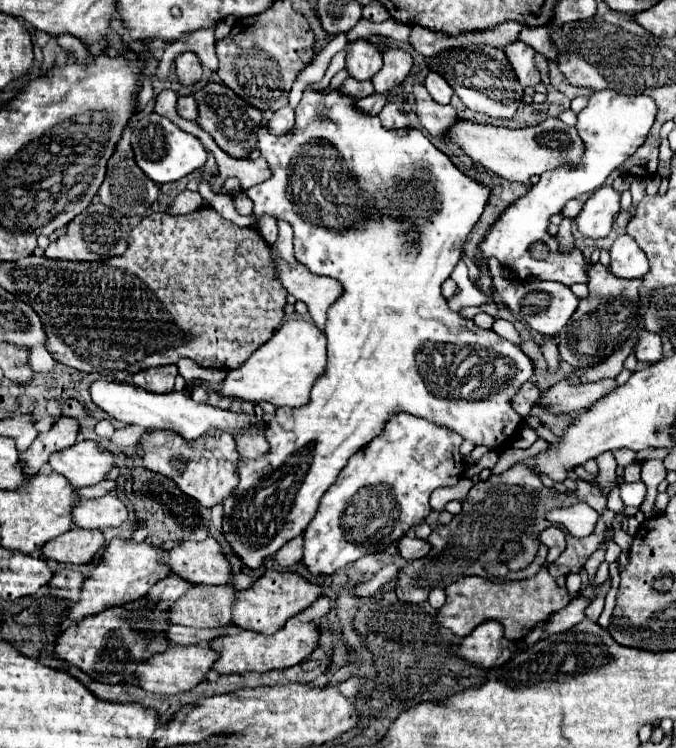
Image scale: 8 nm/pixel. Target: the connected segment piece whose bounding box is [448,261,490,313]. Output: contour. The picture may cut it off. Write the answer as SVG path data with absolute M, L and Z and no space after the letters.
M460 261L460 263L456 265L456 269L452 271L452 279L456 281L456 285L458 285L460 291L454 293L454 295L448 299L448 307L450 307L452 311L456 311L456 313L458 313L462 307L480 307L480 305L484 305L484 303L490 301L488 295L482 295L482 291L474 289L474 285L470 283L466 271L468 271L468 267L466 267L464 261Z

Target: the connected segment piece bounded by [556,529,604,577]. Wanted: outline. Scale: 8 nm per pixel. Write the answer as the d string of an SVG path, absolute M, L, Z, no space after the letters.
M598 529L592 535L584 537L584 539L576 539L576 537L572 537L572 535L566 533L568 547L556 559L556 577L578 573L584 567L586 559L598 549L598 545L600 545L602 539L604 539L604 531L598 531Z

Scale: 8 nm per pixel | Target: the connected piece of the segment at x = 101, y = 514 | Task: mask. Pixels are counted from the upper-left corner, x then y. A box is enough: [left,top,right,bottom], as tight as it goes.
[72,495,126,531]

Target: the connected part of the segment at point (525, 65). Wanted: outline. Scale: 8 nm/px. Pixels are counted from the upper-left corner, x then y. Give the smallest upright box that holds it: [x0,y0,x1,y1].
[504,41,542,87]

